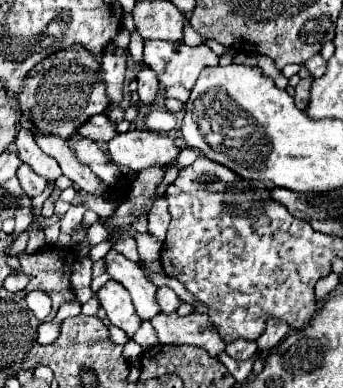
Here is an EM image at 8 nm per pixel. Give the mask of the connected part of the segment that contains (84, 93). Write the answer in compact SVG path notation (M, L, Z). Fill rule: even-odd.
M76 46L76 50L60 50L44 58L30 74L26 74L26 82L22 82L22 90L18 92L18 104L20 112L30 118L34 134L58 134L60 138L70 138L82 122L102 114L108 106L100 62L82 46Z

